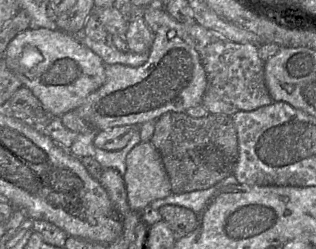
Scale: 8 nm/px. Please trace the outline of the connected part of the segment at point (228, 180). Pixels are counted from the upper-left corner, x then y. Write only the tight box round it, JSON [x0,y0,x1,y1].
[150,175,238,217]

